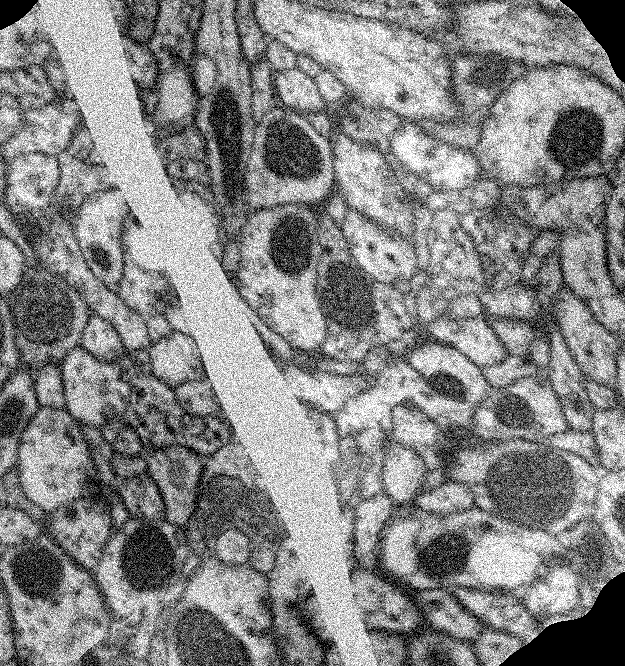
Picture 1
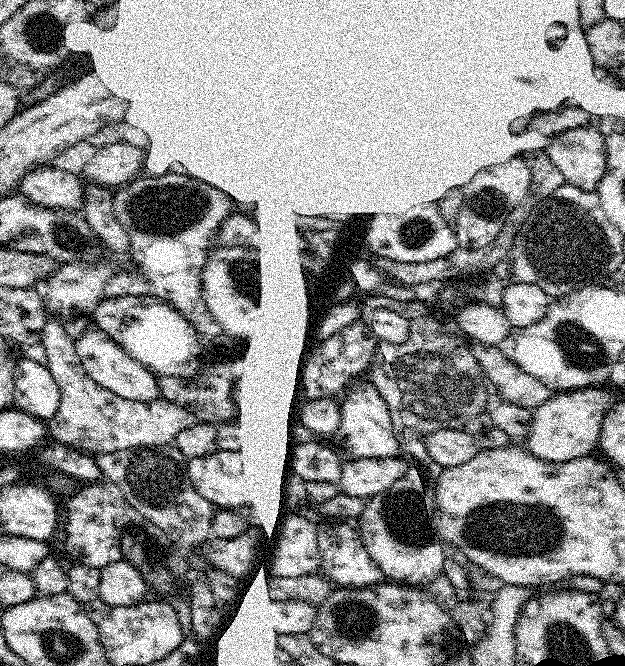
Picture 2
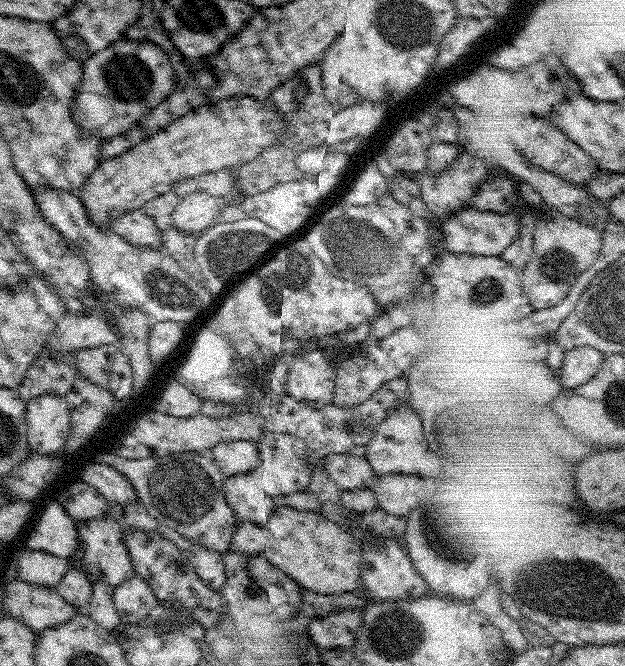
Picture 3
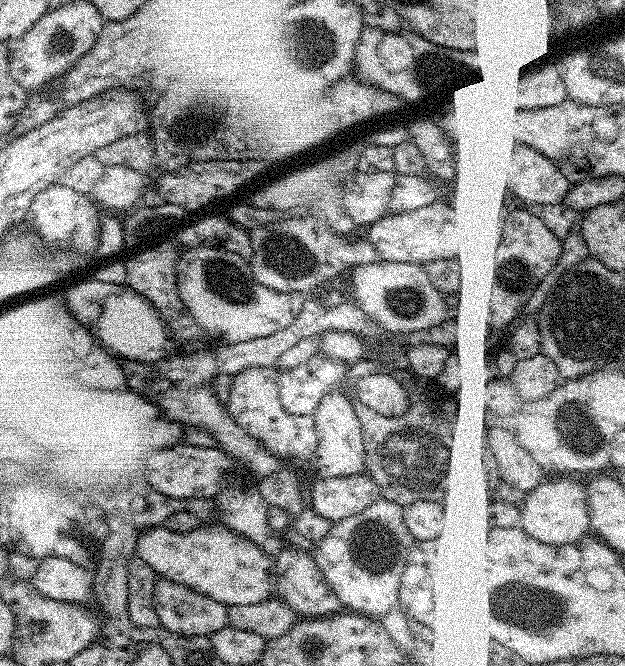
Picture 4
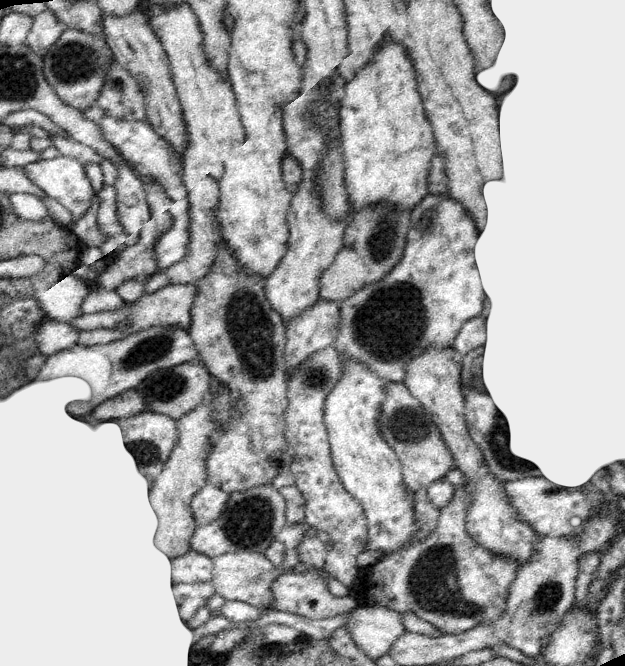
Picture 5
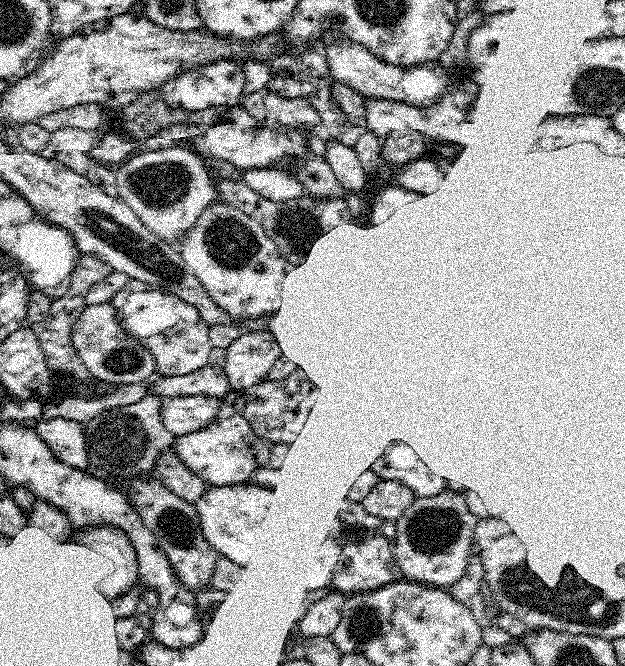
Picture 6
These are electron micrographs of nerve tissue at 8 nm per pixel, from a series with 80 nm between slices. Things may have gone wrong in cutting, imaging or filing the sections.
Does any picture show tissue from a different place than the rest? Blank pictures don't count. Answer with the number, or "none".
5

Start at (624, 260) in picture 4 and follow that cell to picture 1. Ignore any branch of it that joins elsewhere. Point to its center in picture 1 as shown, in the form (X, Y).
(618, 444)

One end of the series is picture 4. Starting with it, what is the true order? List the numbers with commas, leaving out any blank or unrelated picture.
4, 2, 3, 1, 6

